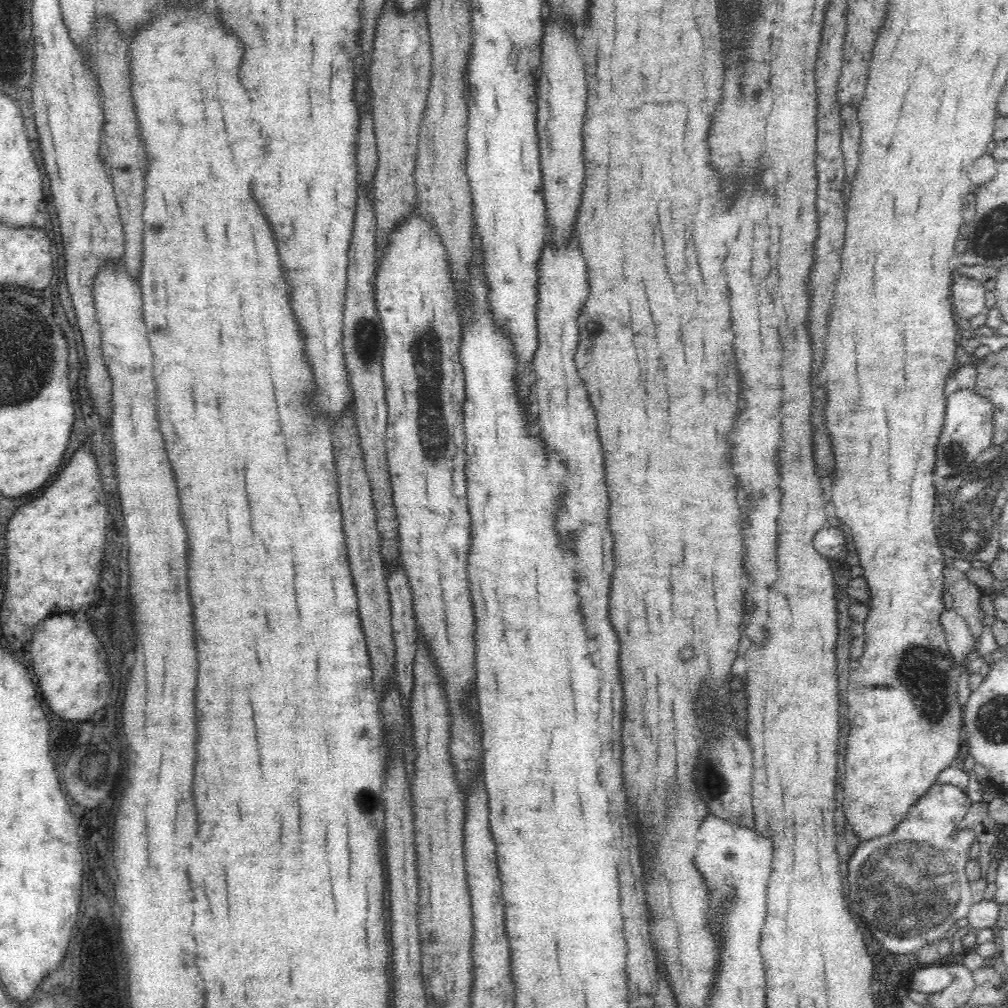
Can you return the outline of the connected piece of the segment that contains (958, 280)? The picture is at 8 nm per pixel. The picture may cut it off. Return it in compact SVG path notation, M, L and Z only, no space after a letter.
M955 274L951 286L952 310L960 319L966 320L986 312L984 305L986 291L980 282L966 275Z

